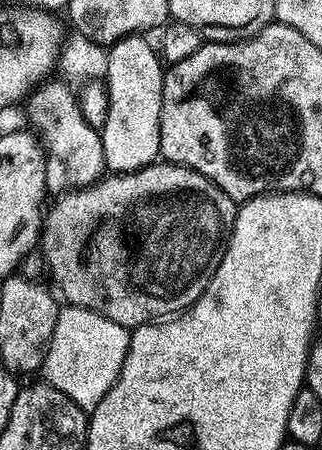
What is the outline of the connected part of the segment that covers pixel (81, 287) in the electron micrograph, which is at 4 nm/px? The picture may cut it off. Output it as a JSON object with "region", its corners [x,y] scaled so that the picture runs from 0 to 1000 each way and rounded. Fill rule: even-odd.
{"region":[[[491,356],[450,369],[441,378],[413,378],[404,387],[354,387],[317,393],[311,404],[292,404],[286,413],[261,422],[199,429],[168,453],[149,460],[134,484],[134,509],[121,531],[121,556],[146,584],[149,602],[165,604],[165,618],[177,624],[186,660],[217,680],[255,680],[264,687],[292,689],[339,711],[398,729],[447,724],[453,716],[509,709],[516,702],[547,702],[587,687],[606,664],[643,640],[655,613],[668,613],[668,596],[699,567],[699,544],[724,513],[724,500],[736,487],[739,451],[702,436],[655,400],[643,400],[618,382],[606,382],[578,369],[540,369],[537,362]]]}

